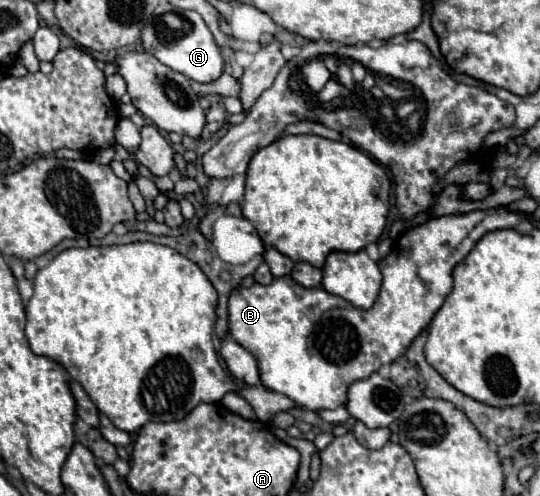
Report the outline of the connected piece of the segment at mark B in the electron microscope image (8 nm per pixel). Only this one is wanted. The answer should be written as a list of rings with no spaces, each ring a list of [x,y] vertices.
[[[494,207],[484,211],[470,211],[462,215],[442,215],[434,217],[422,225],[408,229],[392,247],[392,251],[378,263],[382,271],[382,289],[376,303],[370,309],[358,309],[350,301],[330,295],[320,287],[302,287],[290,275],[274,279],[270,285],[258,285],[244,289],[234,289],[228,301],[228,323],[230,337],[248,349],[260,367],[260,379],[266,389],[290,397],[298,407],[318,411],[336,409],[346,403],[346,389],[354,381],[368,379],[382,365],[400,359],[416,335],[430,323],[432,315],[440,309],[446,295],[452,291],[452,269],[458,265],[476,241],[496,229],[516,227],[522,217],[508,207]]]

